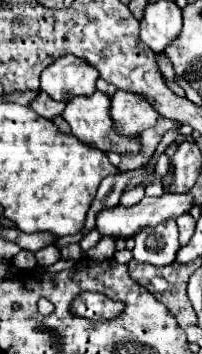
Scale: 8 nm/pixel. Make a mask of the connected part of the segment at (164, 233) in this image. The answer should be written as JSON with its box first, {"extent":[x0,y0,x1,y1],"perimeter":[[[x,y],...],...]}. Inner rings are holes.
{"extent":[133,220,179,266],"perimeter":[[[175,220],[167,224],[159,224],[159,228],[147,228],[135,234],[133,256],[139,262],[147,262],[153,266],[167,266],[175,260],[179,250],[179,232]]]}

